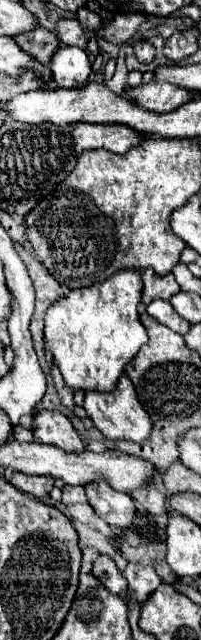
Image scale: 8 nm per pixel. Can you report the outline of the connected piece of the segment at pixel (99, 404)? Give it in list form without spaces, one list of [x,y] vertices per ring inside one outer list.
[[[126,374],[120,376],[118,388],[110,394],[100,394],[100,392],[88,392],[84,398],[84,410],[88,412],[88,418],[94,422],[94,426],[102,432],[104,438],[108,440],[132,440],[132,442],[146,442],[152,434],[152,420],[148,412],[142,408],[138,402],[136,390]]]

